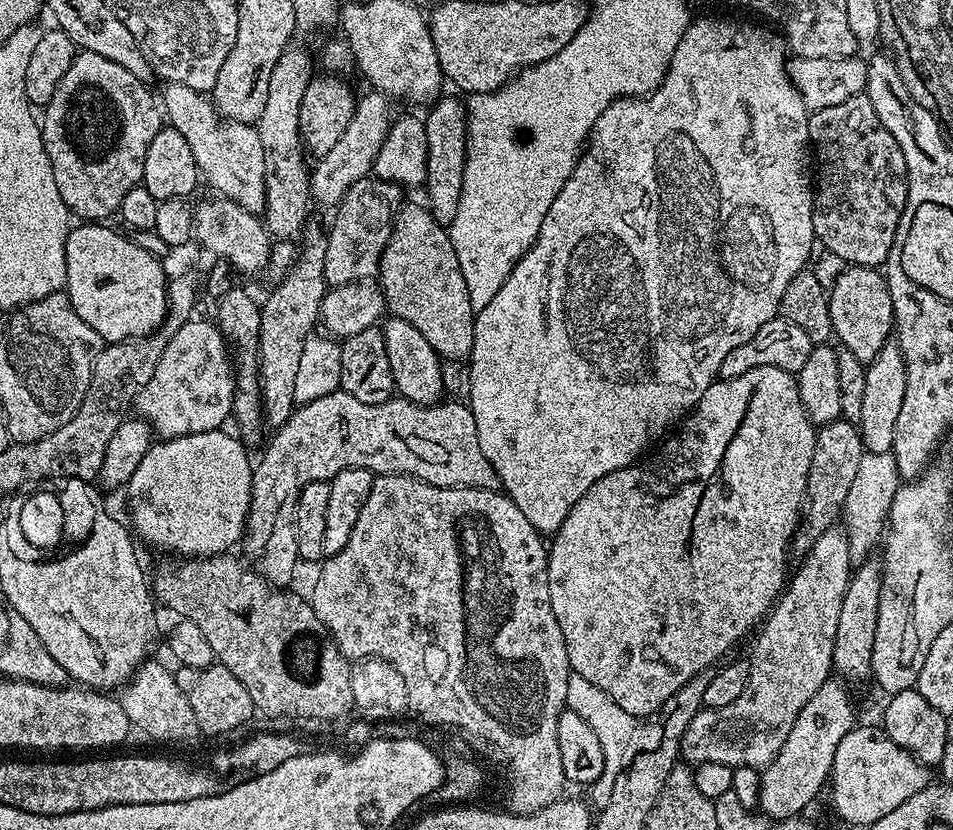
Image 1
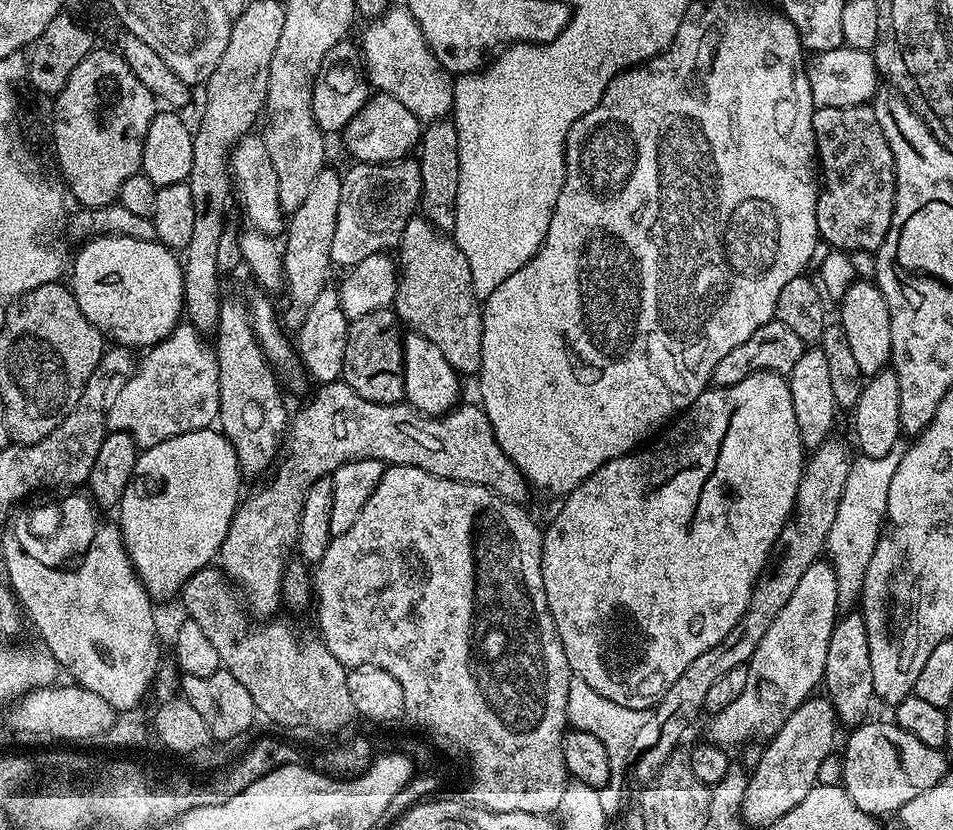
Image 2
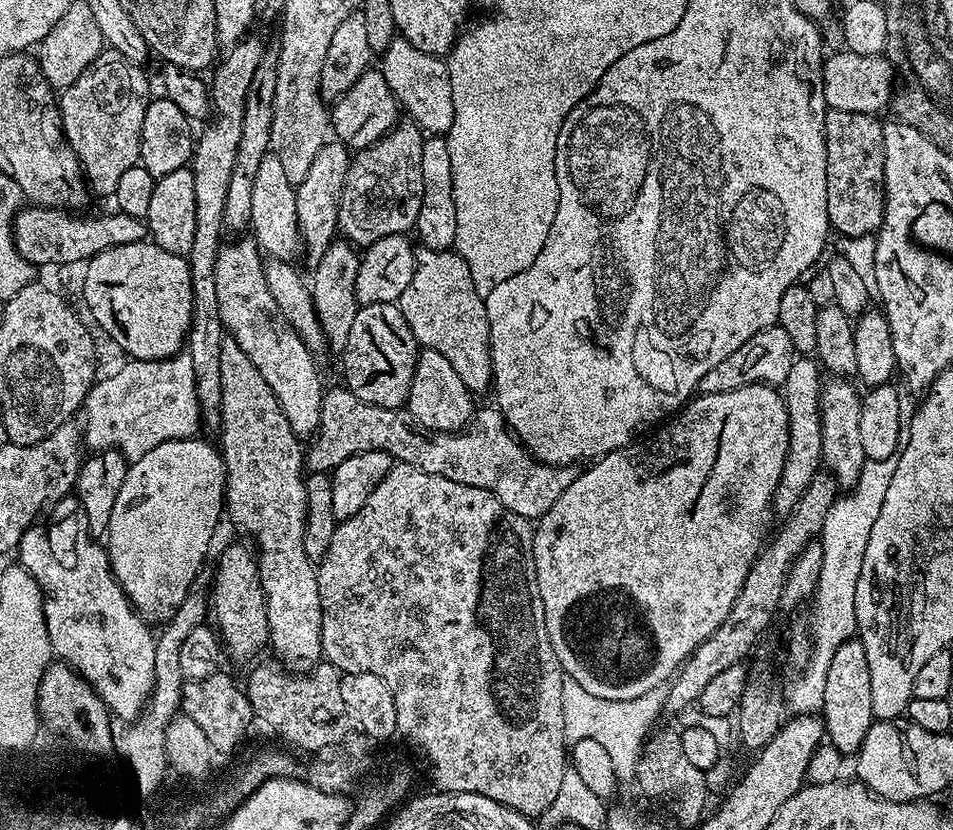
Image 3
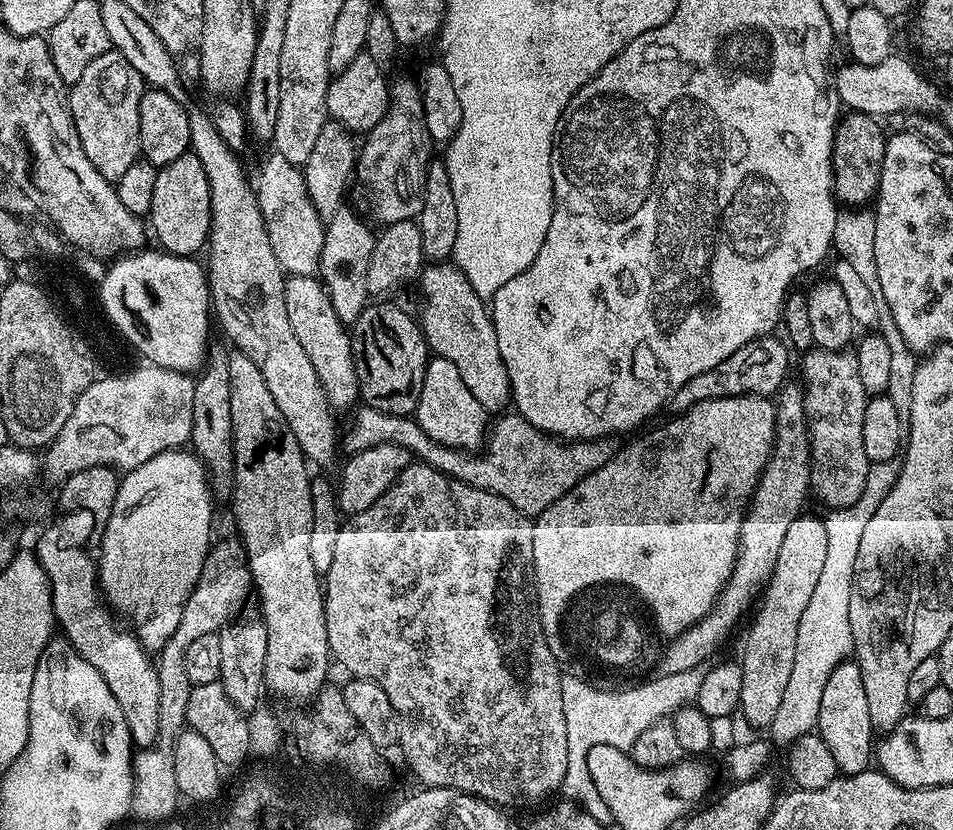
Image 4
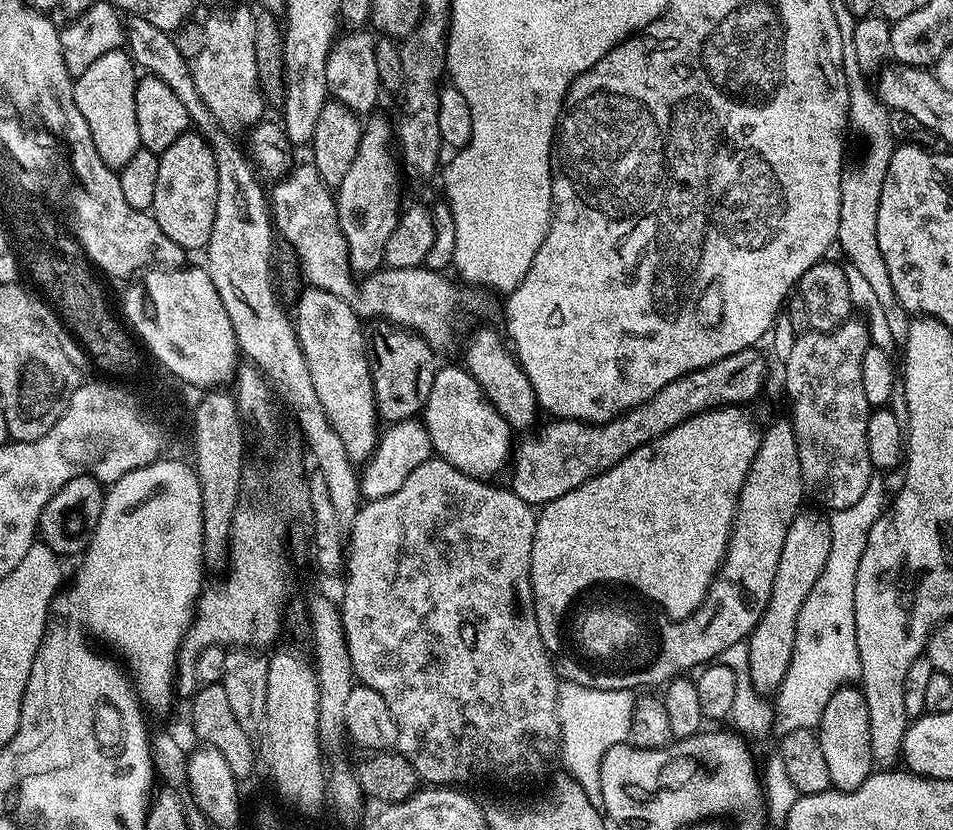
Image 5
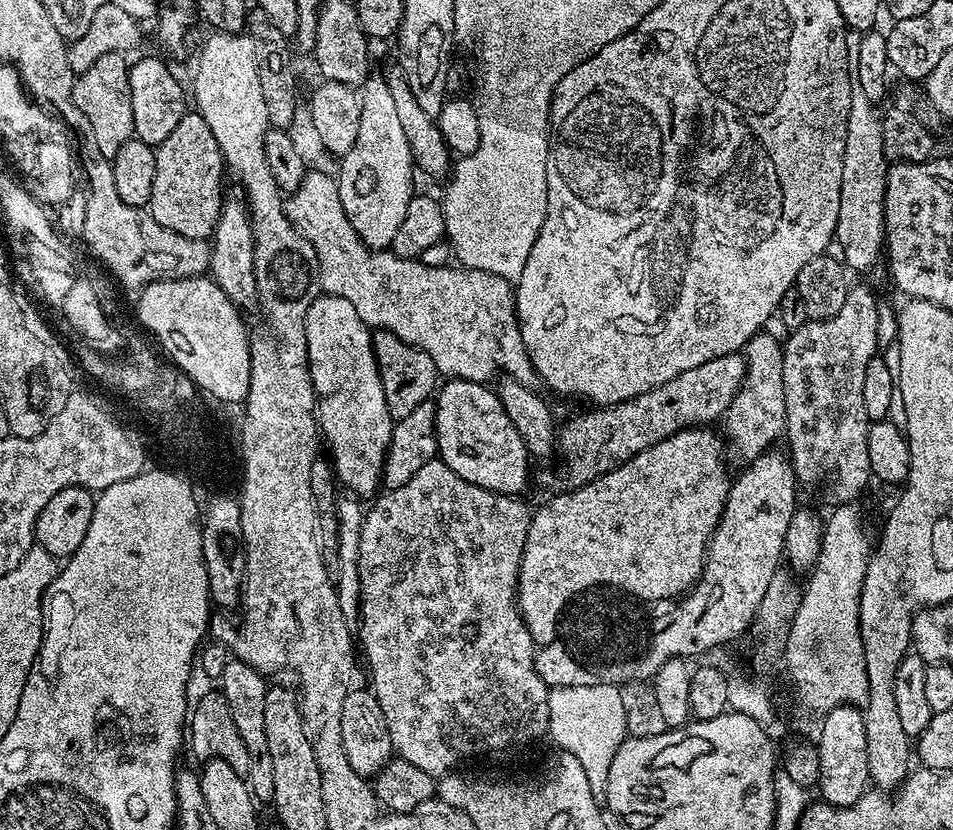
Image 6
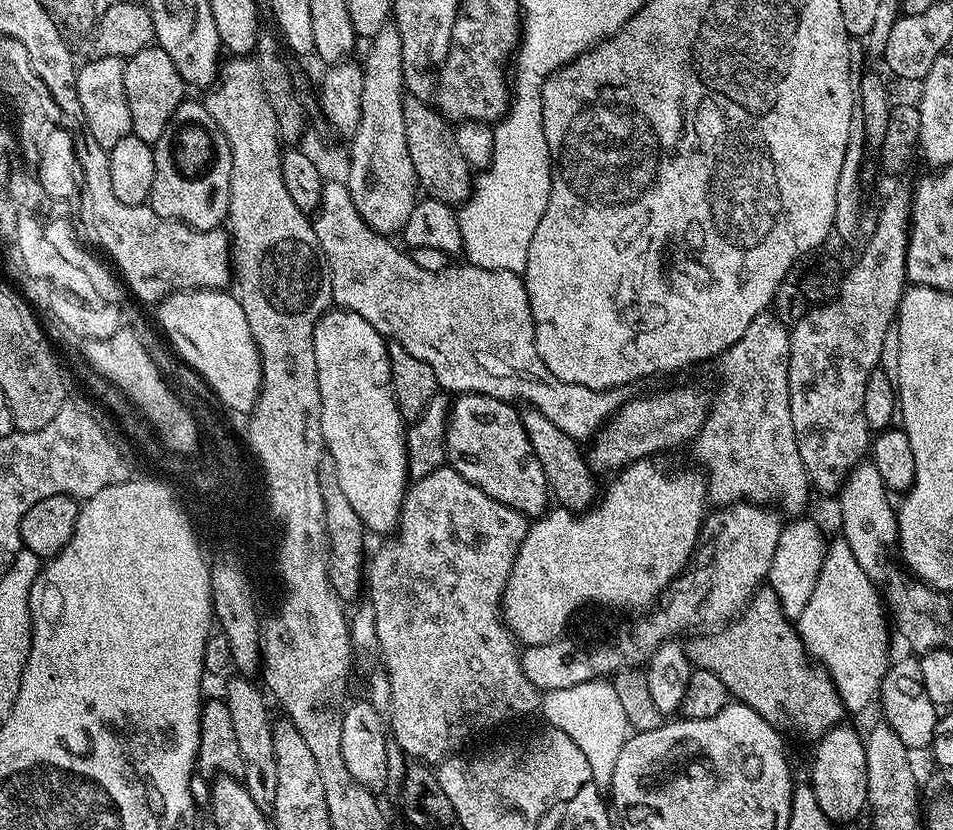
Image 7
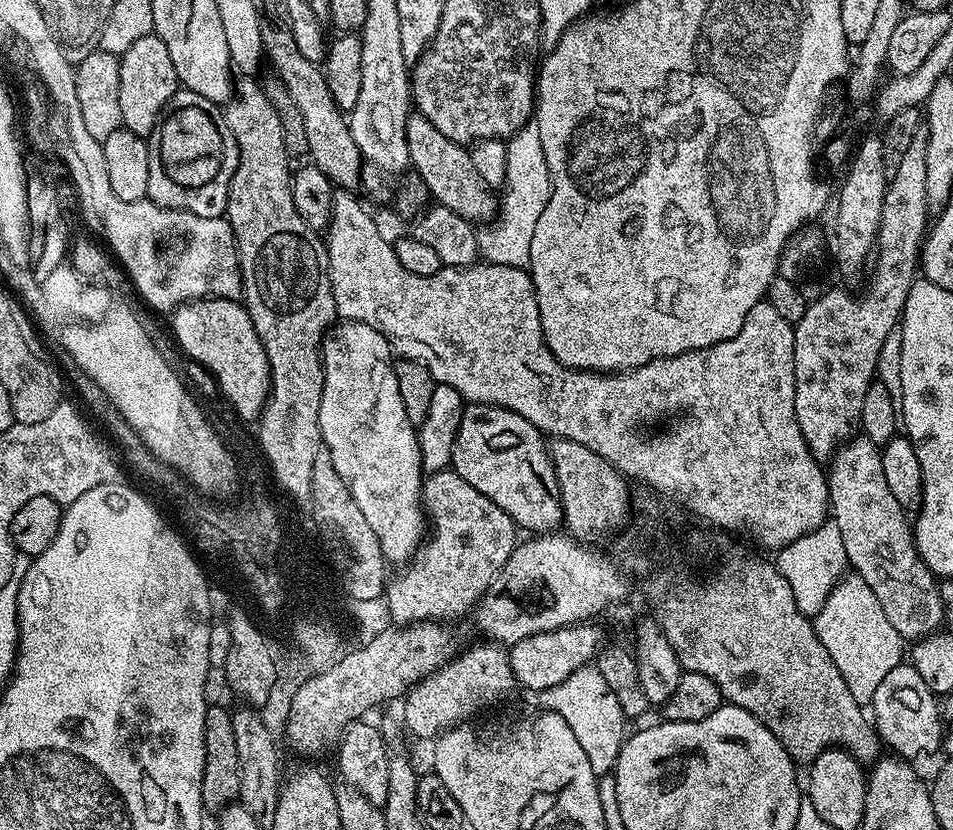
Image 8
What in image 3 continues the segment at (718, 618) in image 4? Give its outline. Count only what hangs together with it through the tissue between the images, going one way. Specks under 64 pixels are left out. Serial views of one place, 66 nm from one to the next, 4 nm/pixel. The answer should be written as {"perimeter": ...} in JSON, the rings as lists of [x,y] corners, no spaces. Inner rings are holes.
{"perimeter":[[[812,358],[796,359],[794,366],[790,366],[790,374],[786,374],[786,382],[782,385],[782,395],[786,406],[786,414],[788,415],[788,449],[786,450],[786,462],[776,487],[776,493],[772,495],[772,506],[777,513],[787,514],[792,512],[798,498],[802,498],[802,490],[806,490],[806,486],[810,486],[810,478],[814,478],[817,472],[821,471],[821,387],[821,365]]]}

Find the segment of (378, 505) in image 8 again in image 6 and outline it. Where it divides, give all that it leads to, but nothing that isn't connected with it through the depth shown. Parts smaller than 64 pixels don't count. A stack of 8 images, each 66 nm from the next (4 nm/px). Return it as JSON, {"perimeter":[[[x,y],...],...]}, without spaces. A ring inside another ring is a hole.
{"perimeter":[[[322,294],[306,314],[306,342],[308,369],[318,401],[318,423],[327,447],[328,444],[332,447],[330,460],[334,465],[335,479],[343,487],[345,484],[348,487],[345,489],[357,497],[375,497],[376,487],[379,489],[382,484],[394,421],[386,406],[386,394],[382,390],[380,367],[372,349],[372,332],[362,322],[362,318],[358,318],[358,310],[354,310],[354,306],[346,302],[346,298]]]}

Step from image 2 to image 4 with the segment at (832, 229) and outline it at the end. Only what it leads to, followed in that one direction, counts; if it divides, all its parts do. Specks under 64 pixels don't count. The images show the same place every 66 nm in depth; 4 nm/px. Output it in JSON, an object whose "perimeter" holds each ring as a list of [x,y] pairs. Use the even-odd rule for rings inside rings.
{"perimeter":[[[849,111],[837,119],[832,147],[832,193],[841,205],[856,210],[875,197],[876,187],[880,185],[885,143],[886,128],[877,117]]]}

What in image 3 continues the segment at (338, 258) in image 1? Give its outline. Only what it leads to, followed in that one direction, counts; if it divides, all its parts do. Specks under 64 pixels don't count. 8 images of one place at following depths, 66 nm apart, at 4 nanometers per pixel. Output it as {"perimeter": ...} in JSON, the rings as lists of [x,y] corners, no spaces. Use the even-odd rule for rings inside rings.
{"perimeter":[[[404,118],[372,147],[351,153],[352,161],[346,170],[346,186],[338,210],[338,232],[347,243],[367,246],[378,242],[378,238],[408,234],[415,229],[418,210],[422,210],[422,146],[425,139],[425,133],[415,120]]]}

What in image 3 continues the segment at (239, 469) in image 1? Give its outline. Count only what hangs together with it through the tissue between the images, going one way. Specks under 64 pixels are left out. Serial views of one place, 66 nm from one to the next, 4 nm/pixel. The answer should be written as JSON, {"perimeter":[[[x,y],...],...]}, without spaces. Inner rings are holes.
{"perimeter":[[[201,438],[191,440],[171,440],[162,442],[162,446],[154,446],[150,454],[142,454],[142,458],[131,461],[128,465],[126,482],[122,482],[122,490],[118,490],[118,499],[114,501],[114,514],[110,514],[110,526],[106,533],[106,551],[108,561],[112,567],[112,572],[116,576],[116,581],[122,586],[124,593],[128,595],[129,602],[135,608],[139,616],[144,617],[149,622],[167,622],[172,619],[172,615],[182,606],[186,594],[197,583],[196,575],[200,572],[200,567],[204,564],[204,555],[208,552],[208,547],[212,544],[212,535],[216,532],[216,523],[225,511],[224,503],[224,458],[220,454],[220,449],[215,443],[207,444]]]}

